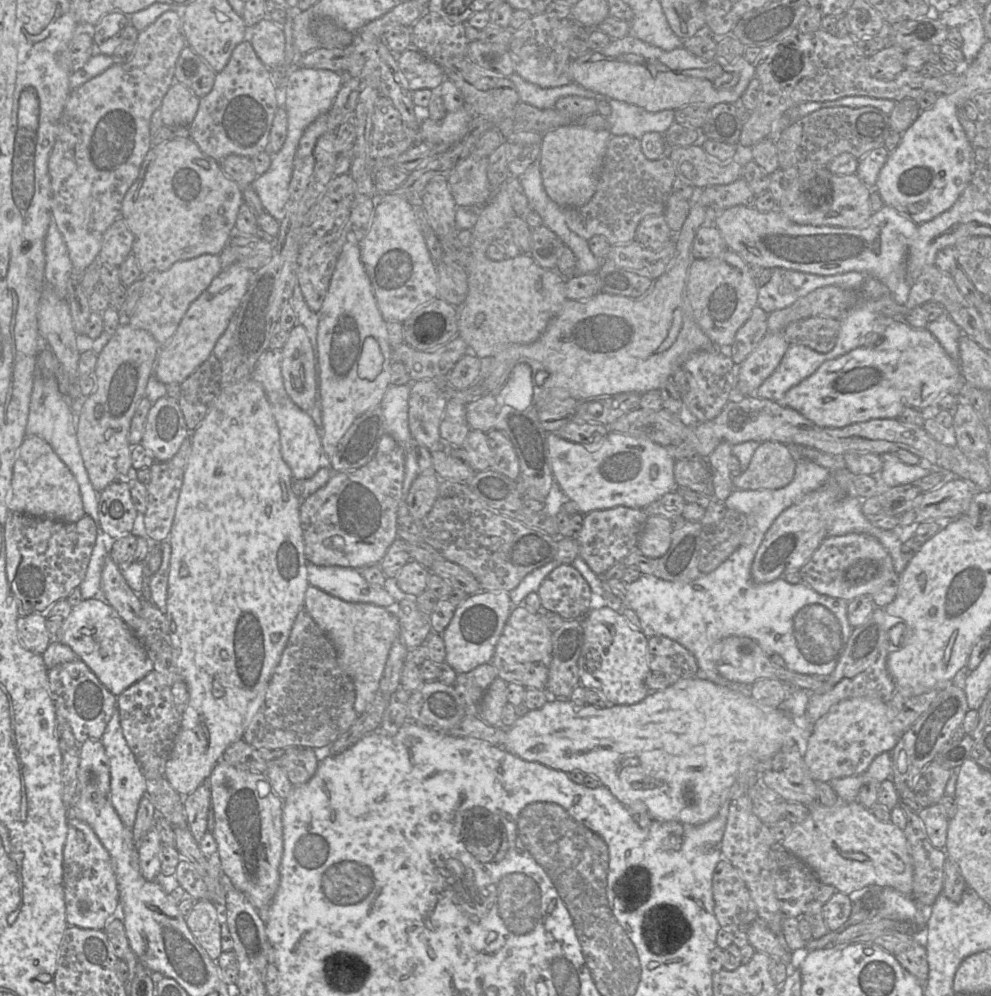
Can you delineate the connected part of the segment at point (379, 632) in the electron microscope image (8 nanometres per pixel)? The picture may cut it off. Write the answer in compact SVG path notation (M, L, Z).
M309 584L304 608L333 642L338 663L351 680L355 691L354 710L360 715L373 702L380 686L391 646L400 637L400 624L392 609L369 603L350 603Z

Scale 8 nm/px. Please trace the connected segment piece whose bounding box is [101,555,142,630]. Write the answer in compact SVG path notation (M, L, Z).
M108 555L101 574L101 590L108 603L133 630L140 617L142 597L135 593L122 575L121 567Z

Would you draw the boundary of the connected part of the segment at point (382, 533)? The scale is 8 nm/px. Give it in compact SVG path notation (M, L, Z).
M396 447L386 454L375 454L375 456L364 466L352 471L335 472L329 481L316 492L306 498L300 505L300 522L303 531L306 560L317 566L341 566L361 569L366 566L380 565L382 558L397 536L397 511L403 498L403 481L405 476L405 455L403 449Z

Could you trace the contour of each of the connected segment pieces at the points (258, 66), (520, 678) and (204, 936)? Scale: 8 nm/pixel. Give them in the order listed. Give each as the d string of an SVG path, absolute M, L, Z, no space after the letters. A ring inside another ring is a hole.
M244 39L232 52L223 70L216 73L212 90L200 98L198 111L189 125L189 136L207 156L221 162L231 154L252 158L265 151L275 112L278 108L275 87L272 83L271 71L258 58L251 42Z
M524 604L516 606L496 644L491 663L498 677L505 682L517 682L525 688L545 690L552 653L552 631L544 623L541 612L531 612Z
M198 900L186 923L208 956L216 961L221 953L221 926L216 905L209 900Z

